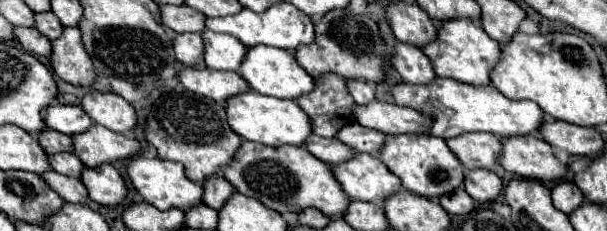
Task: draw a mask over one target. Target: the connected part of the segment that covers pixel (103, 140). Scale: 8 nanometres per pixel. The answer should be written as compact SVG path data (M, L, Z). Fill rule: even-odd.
M94 125L84 133L74 133L72 141L74 155L86 167L98 167L116 159L130 159L140 151L140 143L132 135L116 133L100 125Z

